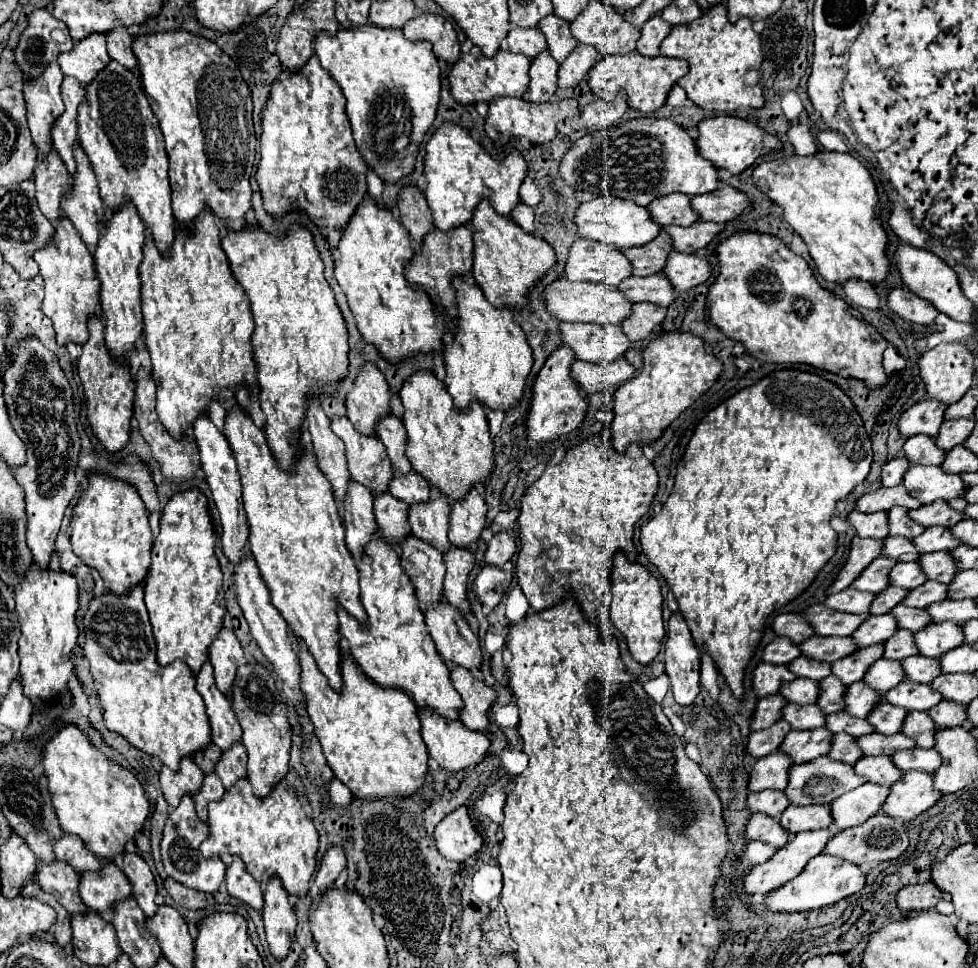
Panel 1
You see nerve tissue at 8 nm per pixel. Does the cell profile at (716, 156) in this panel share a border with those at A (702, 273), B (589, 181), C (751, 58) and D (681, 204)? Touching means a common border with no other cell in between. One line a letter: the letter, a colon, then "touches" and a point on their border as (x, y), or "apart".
A: apart
B: touches (705, 157)
C: touches (725, 112)
D: apart

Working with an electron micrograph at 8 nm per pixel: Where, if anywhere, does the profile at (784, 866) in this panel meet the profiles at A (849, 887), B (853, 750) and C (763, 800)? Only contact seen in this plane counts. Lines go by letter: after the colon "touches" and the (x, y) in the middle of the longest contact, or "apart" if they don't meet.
A: touches (796, 875)
B: apart
C: apart

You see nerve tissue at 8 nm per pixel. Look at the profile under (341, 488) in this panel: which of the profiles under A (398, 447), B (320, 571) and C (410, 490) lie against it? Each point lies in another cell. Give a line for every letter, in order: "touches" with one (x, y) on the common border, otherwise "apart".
A: apart
B: touches (327, 480)
C: apart

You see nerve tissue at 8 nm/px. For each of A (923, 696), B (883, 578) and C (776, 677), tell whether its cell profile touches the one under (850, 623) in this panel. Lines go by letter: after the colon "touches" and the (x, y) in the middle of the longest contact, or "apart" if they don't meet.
A: apart
B: apart
C: apart

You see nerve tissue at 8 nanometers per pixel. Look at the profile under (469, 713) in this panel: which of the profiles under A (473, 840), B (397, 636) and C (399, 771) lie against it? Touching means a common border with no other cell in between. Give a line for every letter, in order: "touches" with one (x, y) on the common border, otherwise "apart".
A: apart
B: touches (456, 691)
C: apart

